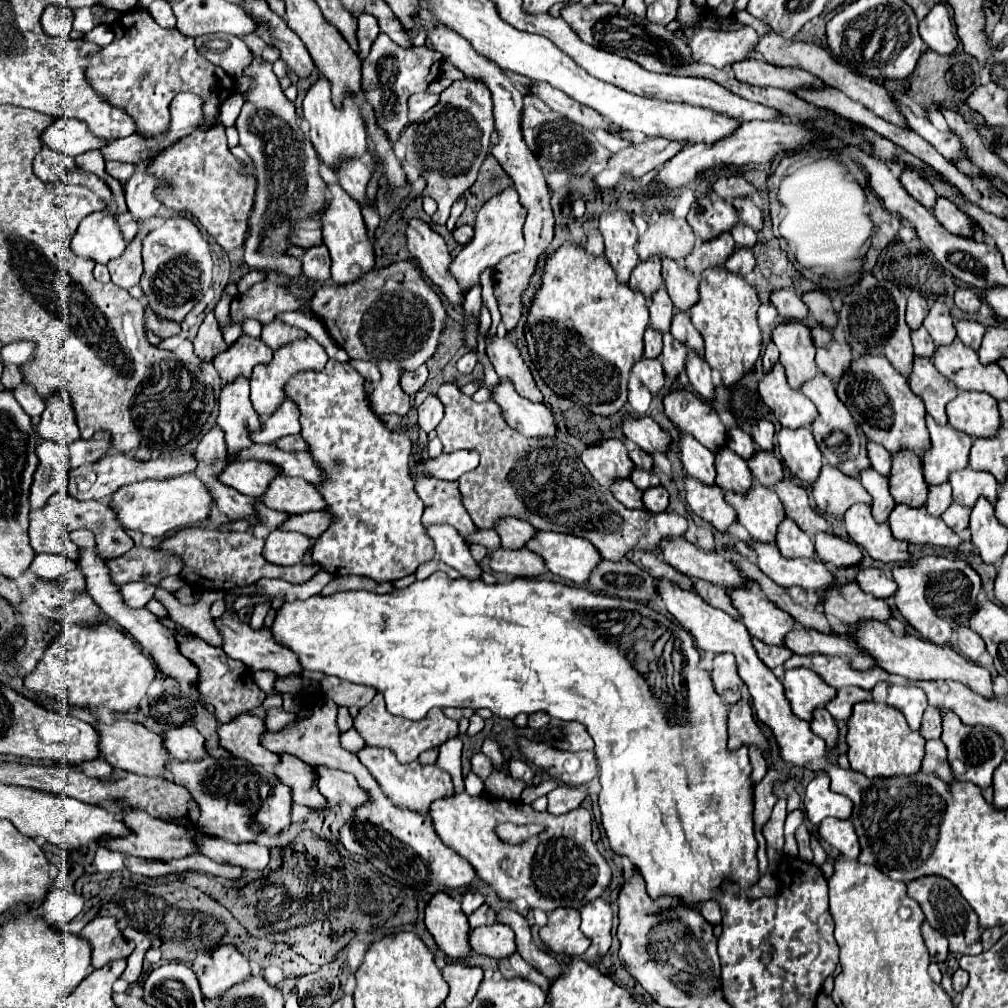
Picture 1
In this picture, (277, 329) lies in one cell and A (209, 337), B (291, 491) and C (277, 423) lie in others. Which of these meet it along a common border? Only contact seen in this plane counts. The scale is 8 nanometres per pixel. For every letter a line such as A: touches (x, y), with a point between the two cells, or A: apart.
A: apart
B: apart
C: apart

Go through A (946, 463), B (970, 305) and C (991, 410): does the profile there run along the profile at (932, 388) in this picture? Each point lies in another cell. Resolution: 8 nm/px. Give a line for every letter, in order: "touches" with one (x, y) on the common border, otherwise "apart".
A: touches (935, 419)
B: apart
C: touches (946, 406)

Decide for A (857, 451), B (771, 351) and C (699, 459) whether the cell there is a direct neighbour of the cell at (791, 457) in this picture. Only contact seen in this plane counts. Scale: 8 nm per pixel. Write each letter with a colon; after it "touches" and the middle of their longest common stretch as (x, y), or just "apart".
A: touches (817, 443)
B: apart
C: apart

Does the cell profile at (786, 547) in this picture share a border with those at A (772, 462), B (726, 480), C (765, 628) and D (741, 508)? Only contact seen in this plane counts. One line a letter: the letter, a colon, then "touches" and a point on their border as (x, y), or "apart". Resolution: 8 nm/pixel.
A: apart
B: apart
C: apart
D: touches (777, 528)

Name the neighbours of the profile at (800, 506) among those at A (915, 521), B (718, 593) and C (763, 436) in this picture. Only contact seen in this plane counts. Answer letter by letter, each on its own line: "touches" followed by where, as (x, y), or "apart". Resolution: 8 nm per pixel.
A: apart
B: apart
C: apart

